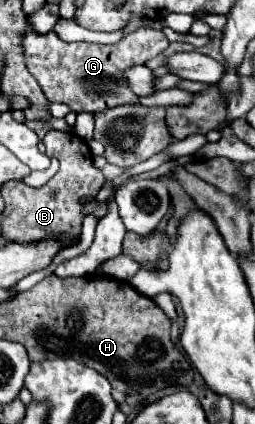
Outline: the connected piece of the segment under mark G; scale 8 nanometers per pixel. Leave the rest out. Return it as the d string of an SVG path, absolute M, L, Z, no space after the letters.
M31 27L23 39L25 63L29 73L41 85L45 97L53 103L65 103L75 113L97 113L115 105L137 103L137 95L121 81L121 73L129 67L143 65L147 59L163 53L169 47L163 31L151 27L139 27L125 35L117 45L93 45L93 43L65 43L55 33L37 35Z

